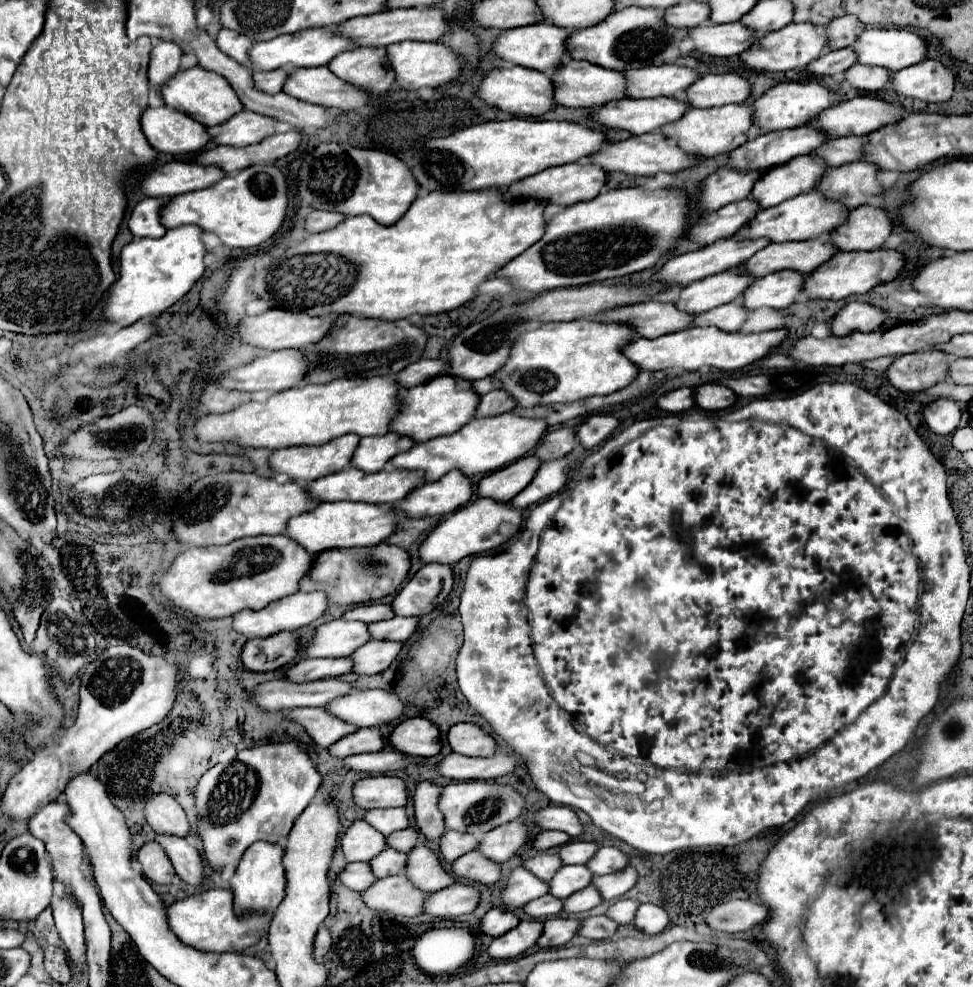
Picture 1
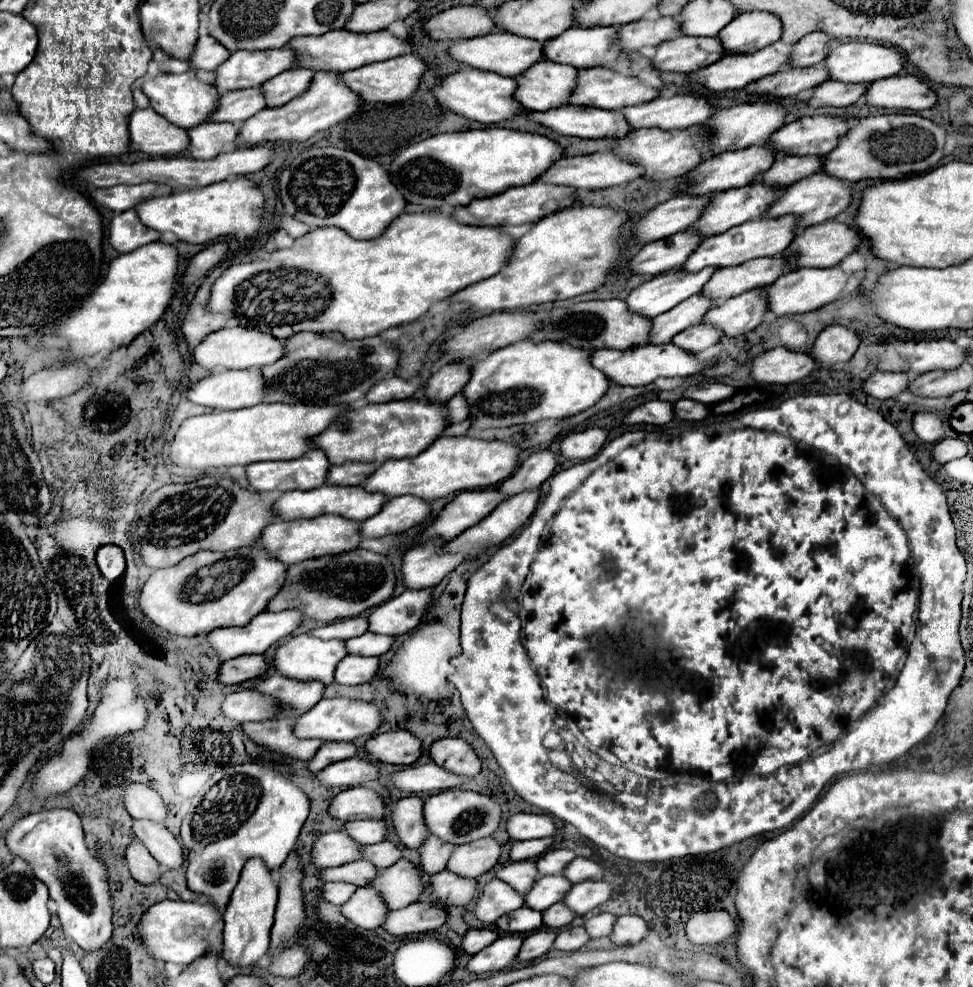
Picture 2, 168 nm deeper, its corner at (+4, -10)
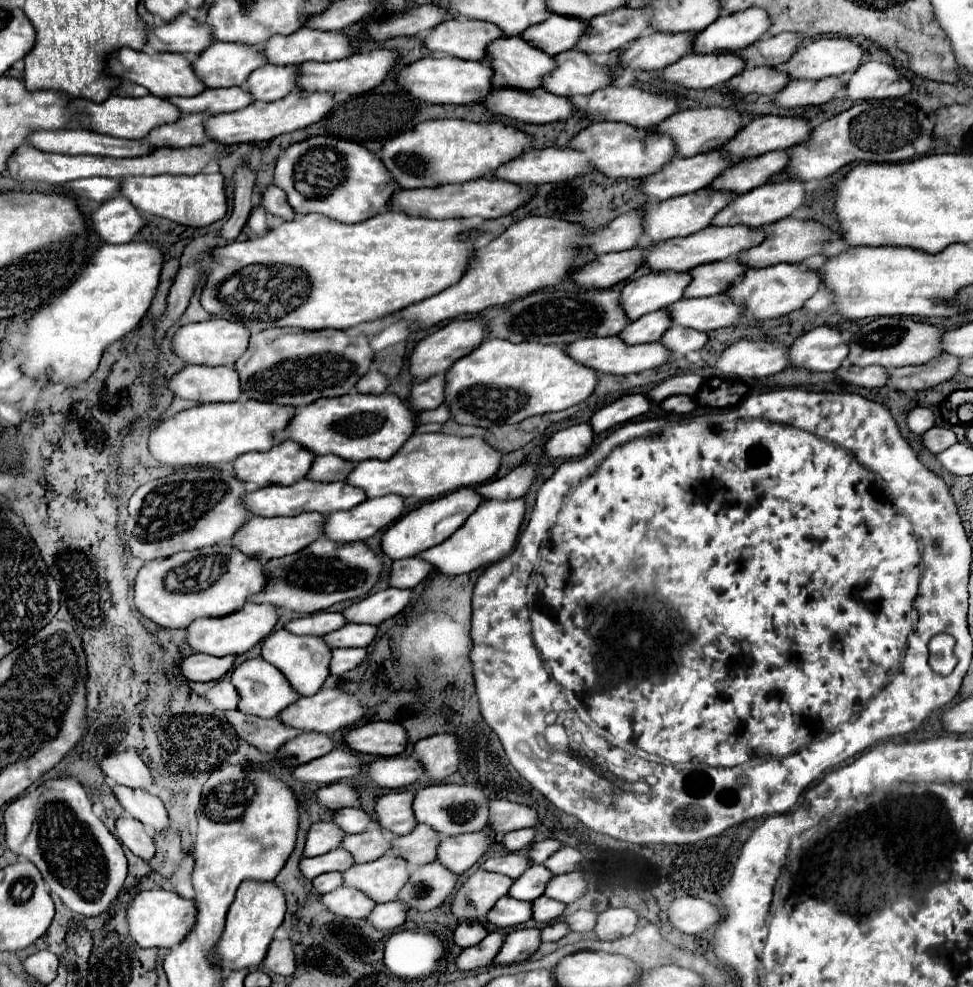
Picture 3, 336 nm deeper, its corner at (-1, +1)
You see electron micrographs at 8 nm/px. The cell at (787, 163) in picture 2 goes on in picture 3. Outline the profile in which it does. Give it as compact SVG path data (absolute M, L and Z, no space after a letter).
M770 151L760 157L742 159L738 161L738 165L734 165L734 169L726 169L726 173L722 173L722 177L718 177L718 181L714 181L710 189L736 195L748 193L766 183L770 177L782 173L786 169L786 161L786 151Z

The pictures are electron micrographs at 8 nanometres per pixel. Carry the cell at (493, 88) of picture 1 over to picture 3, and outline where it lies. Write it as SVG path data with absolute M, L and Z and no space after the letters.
M422 57L410 65L404 65L396 81L398 85L422 103L450 103L450 105L464 105L464 103L478 103L490 93L490 77L492 69L486 61L464 61L454 57Z

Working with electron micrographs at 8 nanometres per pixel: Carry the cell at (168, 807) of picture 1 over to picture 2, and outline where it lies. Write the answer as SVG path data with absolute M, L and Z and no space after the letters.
M131 784L127 788L125 808L135 820L145 818L145 820L161 822L161 824L167 822L167 814L169 814L169 810L163 804L161 796L155 790L143 786L143 784Z

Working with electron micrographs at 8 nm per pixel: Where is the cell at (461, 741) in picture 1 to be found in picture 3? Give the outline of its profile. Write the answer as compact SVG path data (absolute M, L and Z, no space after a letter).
M432 735L414 745L414 757L422 763L424 773L438 781L452 775L460 765L460 751L454 735Z

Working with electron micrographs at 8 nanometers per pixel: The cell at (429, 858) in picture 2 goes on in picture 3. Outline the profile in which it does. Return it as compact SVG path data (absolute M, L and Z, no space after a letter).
M418 823L414 831L402 837L392 839L390 853L396 853L398 857L406 859L410 865L426 865L430 861L436 861L436 849L440 843L440 835L434 833L428 825Z

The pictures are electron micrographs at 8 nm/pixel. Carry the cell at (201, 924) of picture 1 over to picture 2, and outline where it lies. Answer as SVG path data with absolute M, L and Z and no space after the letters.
M163 900L153 904L139 922L139 936L149 956L187 966L207 952L223 952L223 914L213 902L183 902Z

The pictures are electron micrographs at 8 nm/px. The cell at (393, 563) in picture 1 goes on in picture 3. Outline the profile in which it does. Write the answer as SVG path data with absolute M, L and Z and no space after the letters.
M322 537L294 555L270 559L262 565L262 571L266 573L266 585L260 593L248 597L248 601L270 603L276 609L288 609L296 613L316 613L340 601L364 599L366 593L376 585L382 565L376 553L362 541L340 545Z

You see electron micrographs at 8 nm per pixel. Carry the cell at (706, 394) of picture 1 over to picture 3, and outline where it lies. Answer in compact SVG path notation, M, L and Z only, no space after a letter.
M672 395L672 397L668 397L666 401L662 401L660 407L662 407L664 411L684 415L684 413L690 413L696 405L694 405L694 401L692 401L688 395Z

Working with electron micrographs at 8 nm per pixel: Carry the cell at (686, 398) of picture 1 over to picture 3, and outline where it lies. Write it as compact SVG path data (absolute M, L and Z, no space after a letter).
M624 395L624 397L616 399L614 403L596 411L590 419L590 427L594 429L594 433L602 433L610 427L622 425L634 417L644 415L650 407L652 407L652 403L642 395Z

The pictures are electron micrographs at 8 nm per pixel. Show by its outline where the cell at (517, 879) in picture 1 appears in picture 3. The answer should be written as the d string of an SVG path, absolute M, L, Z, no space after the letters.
M484 869L474 871L456 891L450 905L458 921L480 921L494 907L494 903L508 893L512 879Z

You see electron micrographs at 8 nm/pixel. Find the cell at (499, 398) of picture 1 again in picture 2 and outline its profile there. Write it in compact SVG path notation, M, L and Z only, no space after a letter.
M467 418L467 420L463 420L463 422L457 422L457 424L449 424L443 434L445 434L445 436L459 436L459 434L465 434L465 432L471 428L471 424L473 424L471 418Z

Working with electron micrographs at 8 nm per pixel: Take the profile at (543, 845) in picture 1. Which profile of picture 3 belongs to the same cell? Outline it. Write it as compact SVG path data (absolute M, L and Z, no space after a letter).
M520 829L520 831L510 831L504 835L504 849L508 851L520 851L524 847L528 847L534 839L534 829Z

